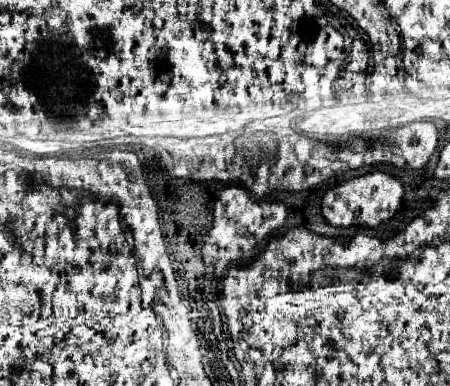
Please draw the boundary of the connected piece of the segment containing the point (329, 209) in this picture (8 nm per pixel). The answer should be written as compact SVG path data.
M369 172L365 176L353 178L341 186L327 190L321 202L321 212L325 220L333 226L353 226L353 224L367 224L371 228L389 222L403 206L405 186L391 174L385 172Z

